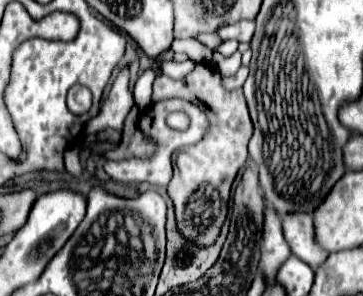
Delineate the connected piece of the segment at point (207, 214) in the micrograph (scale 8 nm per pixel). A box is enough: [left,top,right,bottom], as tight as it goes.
[153,65,253,247]

